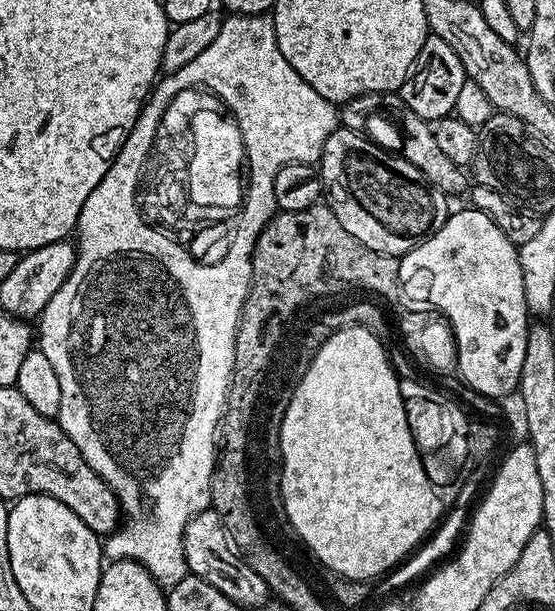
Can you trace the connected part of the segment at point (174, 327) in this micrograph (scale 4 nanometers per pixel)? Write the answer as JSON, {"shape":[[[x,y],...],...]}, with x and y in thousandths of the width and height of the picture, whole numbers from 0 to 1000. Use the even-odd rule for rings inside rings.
{"shape":[[[445,26],[436,33],[423,33],[414,38],[413,46],[404,46],[369,85],[333,111],[326,111],[315,123],[295,119],[281,133],[268,162],[259,167],[258,180],[247,190],[240,209],[229,218],[229,227],[222,231],[222,239],[214,245],[214,254],[204,262],[196,282],[182,288],[182,301],[160,314],[160,327],[146,340],[146,354],[139,372],[139,408],[135,412],[135,430],[124,445],[124,452],[103,478],[95,478],[95,491],[81,498],[76,514],[67,522],[67,566],[81,576],[81,584],[95,596],[103,609],[103,622],[110,622],[110,668],[103,686],[106,699],[139,727],[139,740],[153,746],[153,759],[204,799],[204,805],[214,820],[214,833],[220,841],[213,867],[198,876],[196,884],[186,887],[186,903],[195,915],[231,913],[247,923],[254,923],[268,938],[283,948],[288,959],[306,962],[321,956],[326,948],[337,944],[337,918],[330,902],[330,872],[348,845],[355,845],[364,835],[375,833],[380,825],[380,781],[387,764],[391,738],[387,735],[387,709],[391,707],[389,686],[395,679],[395,664],[409,660],[409,638],[416,633],[416,610],[420,609],[420,583],[427,571],[423,565],[423,542],[431,538],[431,519],[438,509],[438,499],[445,489],[445,480],[452,470],[452,411],[463,399],[467,385],[474,372],[483,370],[492,355],[492,326],[488,322],[488,298],[495,291],[495,283],[505,272],[550,265],[555,268],[573,267],[582,252],[586,229],[613,205],[613,182],[593,165],[571,152],[544,124],[514,98],[514,92],[503,87],[499,59],[492,47],[492,36],[481,26]],[[344,134],[368,134],[369,141],[391,139],[391,151],[400,152],[404,170],[418,178],[420,188],[441,196],[441,218],[447,223],[447,244],[452,250],[452,293],[449,295],[450,316],[441,319],[441,342],[438,354],[443,367],[432,375],[427,385],[427,399],[411,421],[411,427],[402,435],[369,439],[353,429],[348,419],[333,412],[326,398],[301,396],[288,383],[274,381],[274,375],[259,367],[252,355],[245,352],[245,336],[241,332],[238,309],[243,306],[243,285],[250,285],[250,265],[258,265],[258,252],[265,252],[265,239],[272,239],[272,219],[279,219],[279,200],[297,200],[294,185],[297,177],[305,177],[301,160],[315,154],[315,147],[330,147],[330,141],[344,141]]]}

